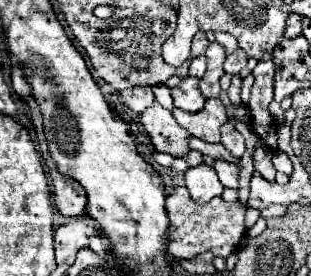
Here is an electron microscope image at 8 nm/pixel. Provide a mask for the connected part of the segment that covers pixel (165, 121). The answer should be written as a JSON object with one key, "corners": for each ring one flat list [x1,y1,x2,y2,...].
{"corners":[[158,102,150,108,146,108,138,116,138,120,144,124,156,152,166,152,166,154,172,154,178,158,184,158,190,152,188,130,182,128,174,120,172,112,164,110]]}

